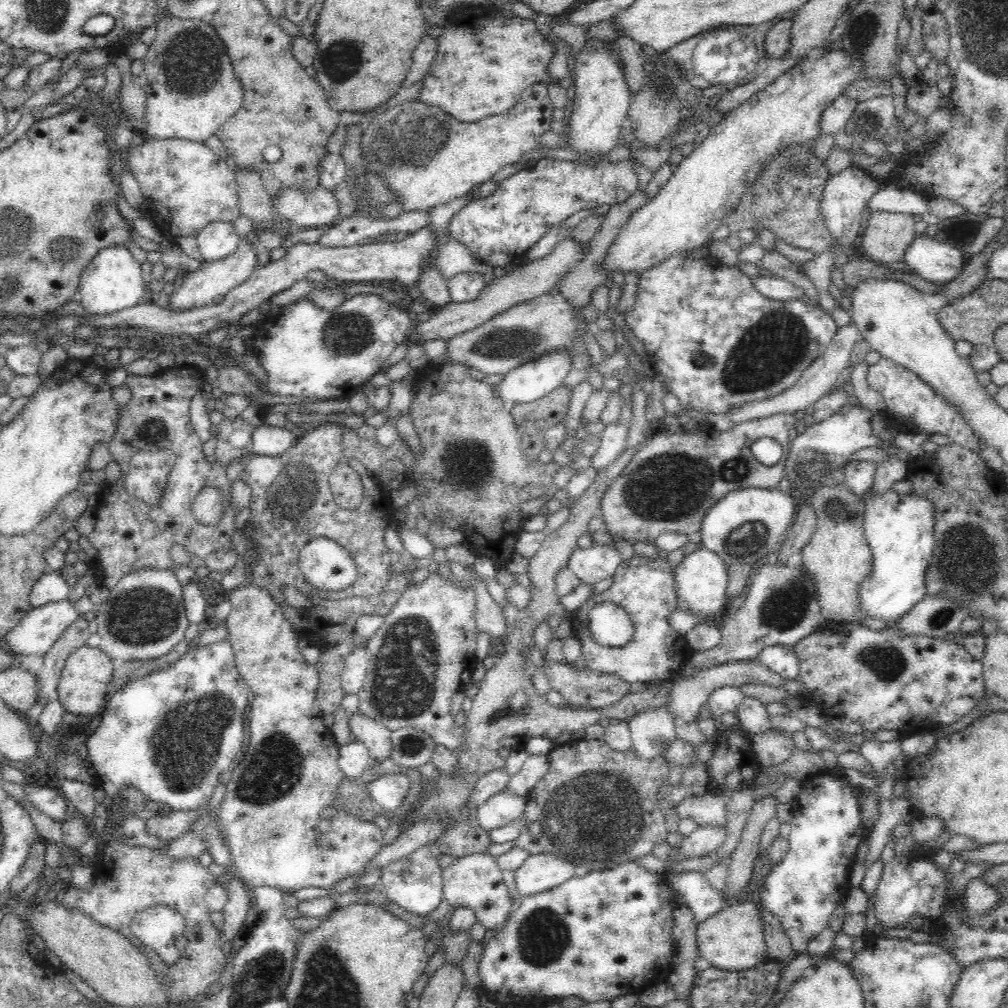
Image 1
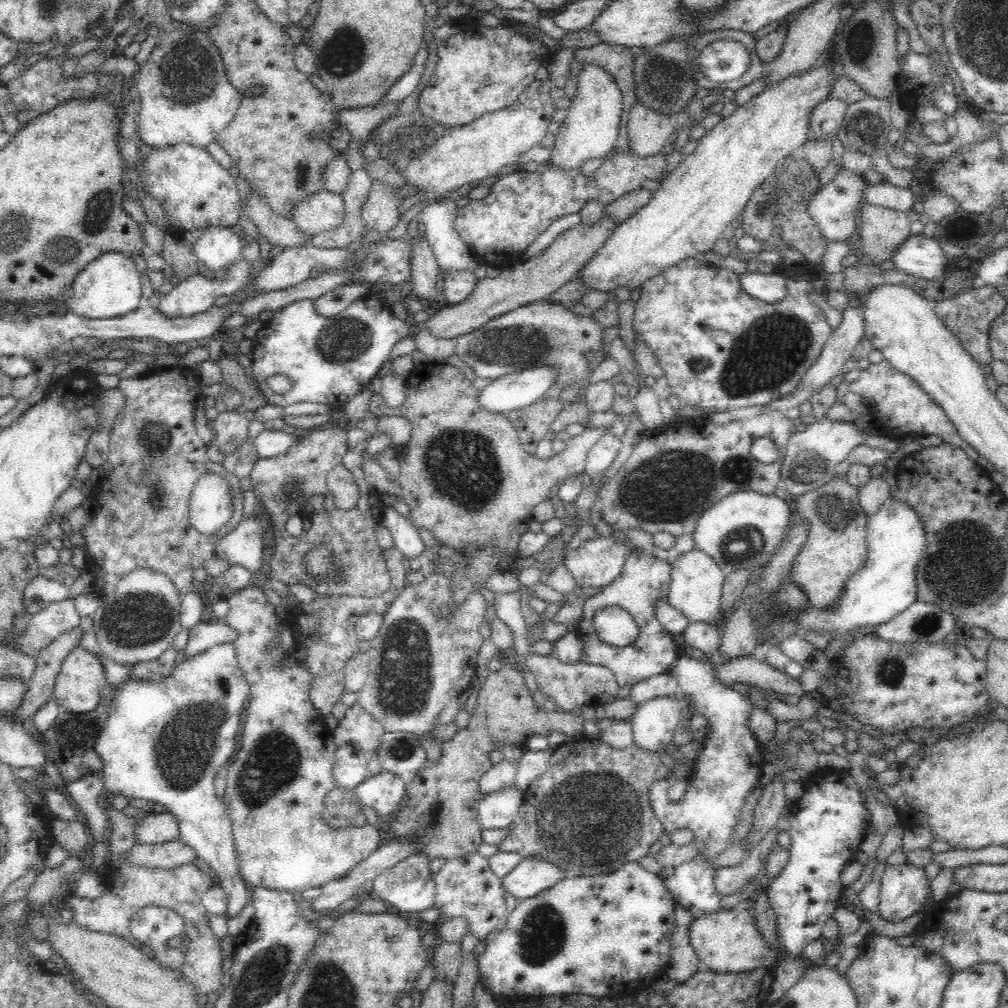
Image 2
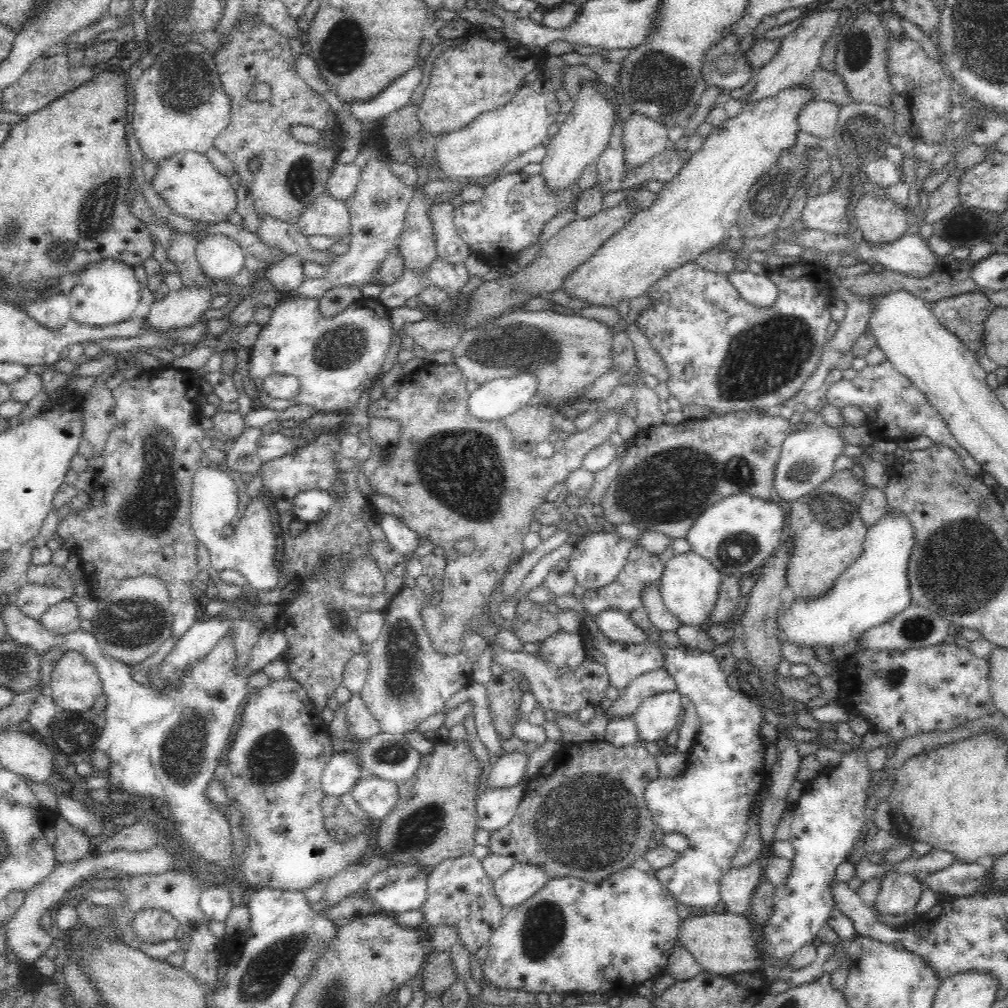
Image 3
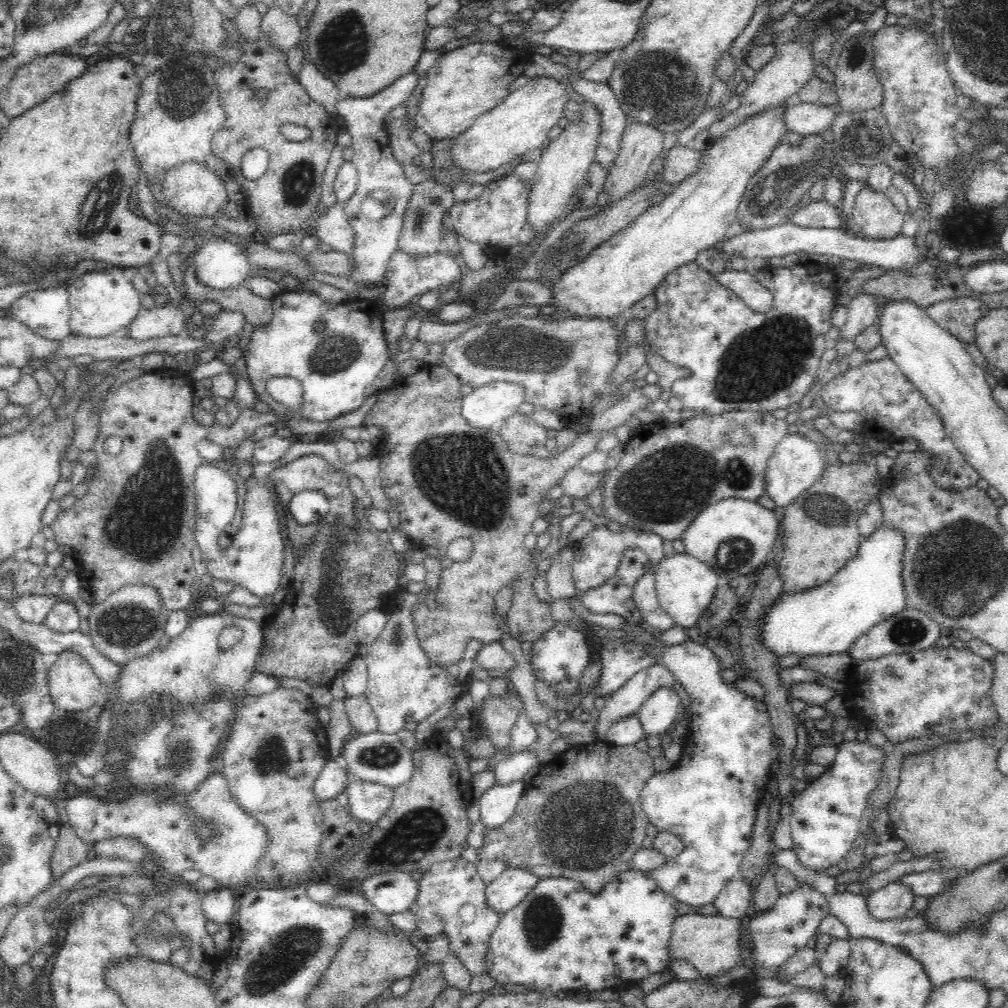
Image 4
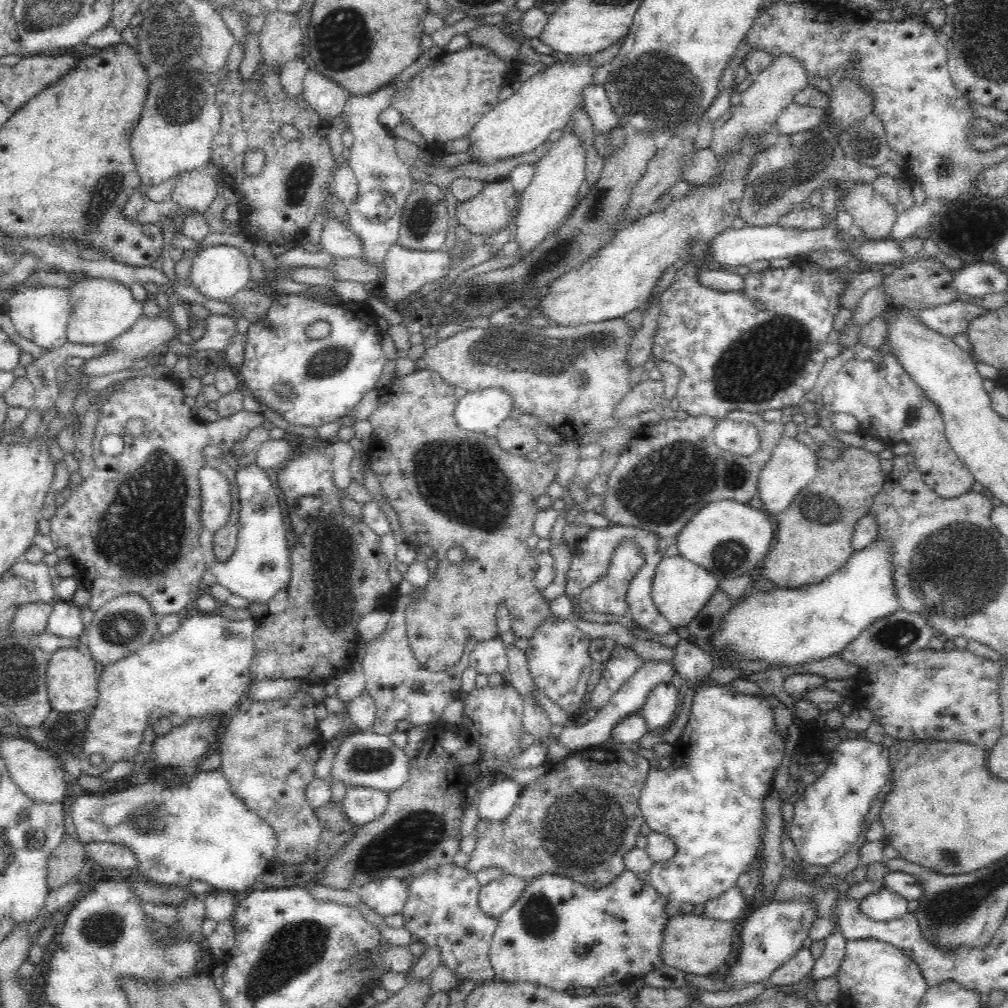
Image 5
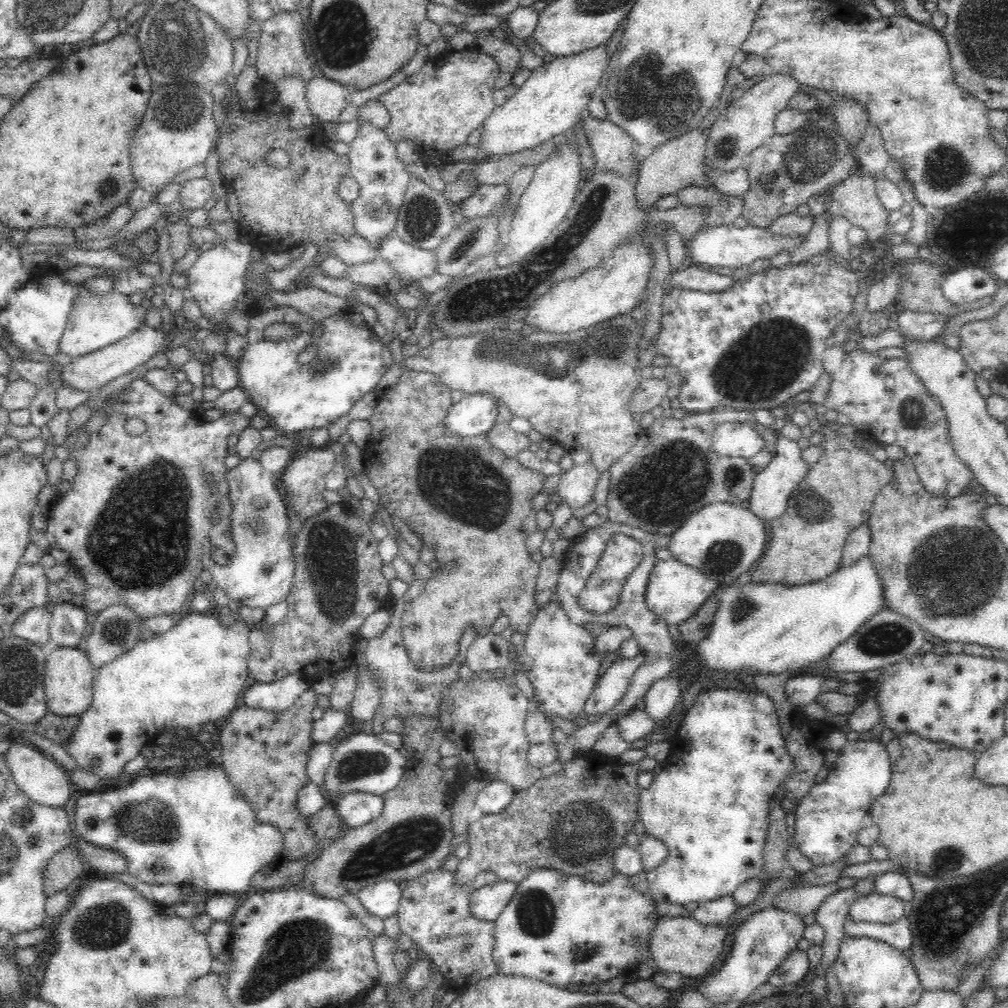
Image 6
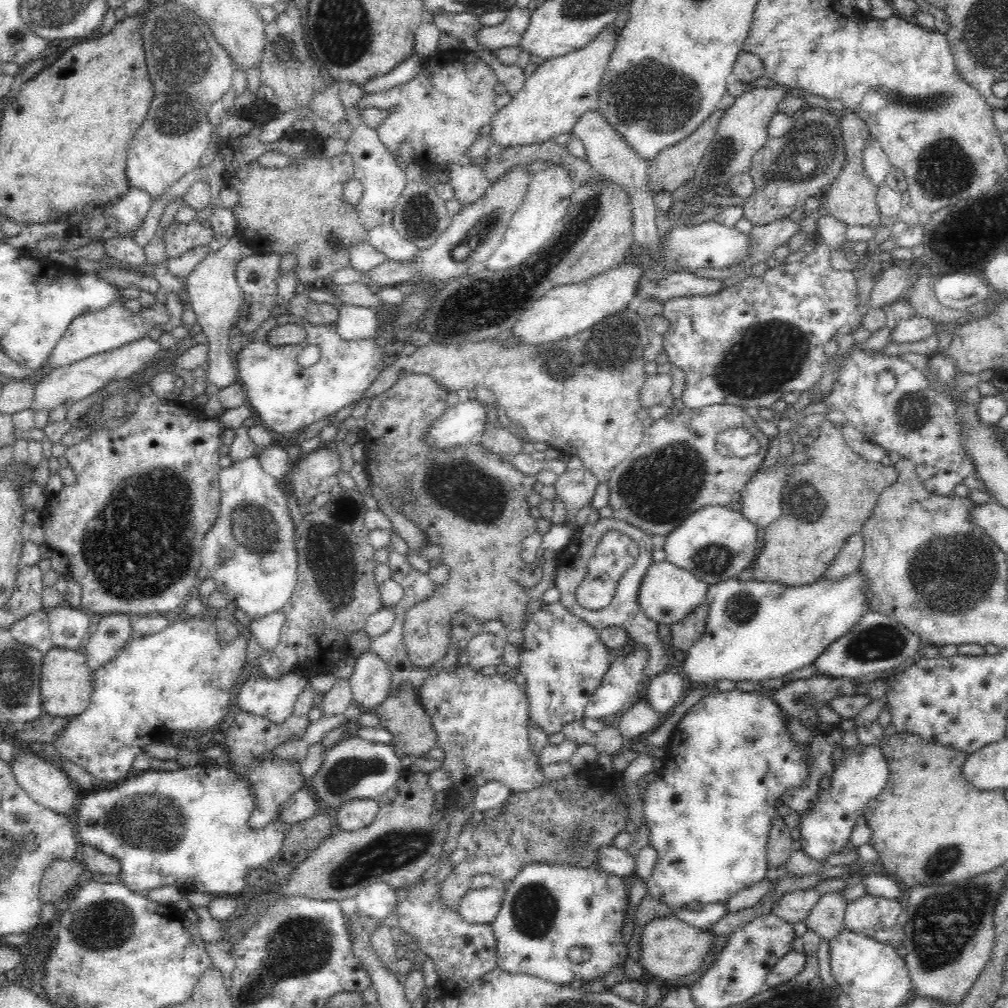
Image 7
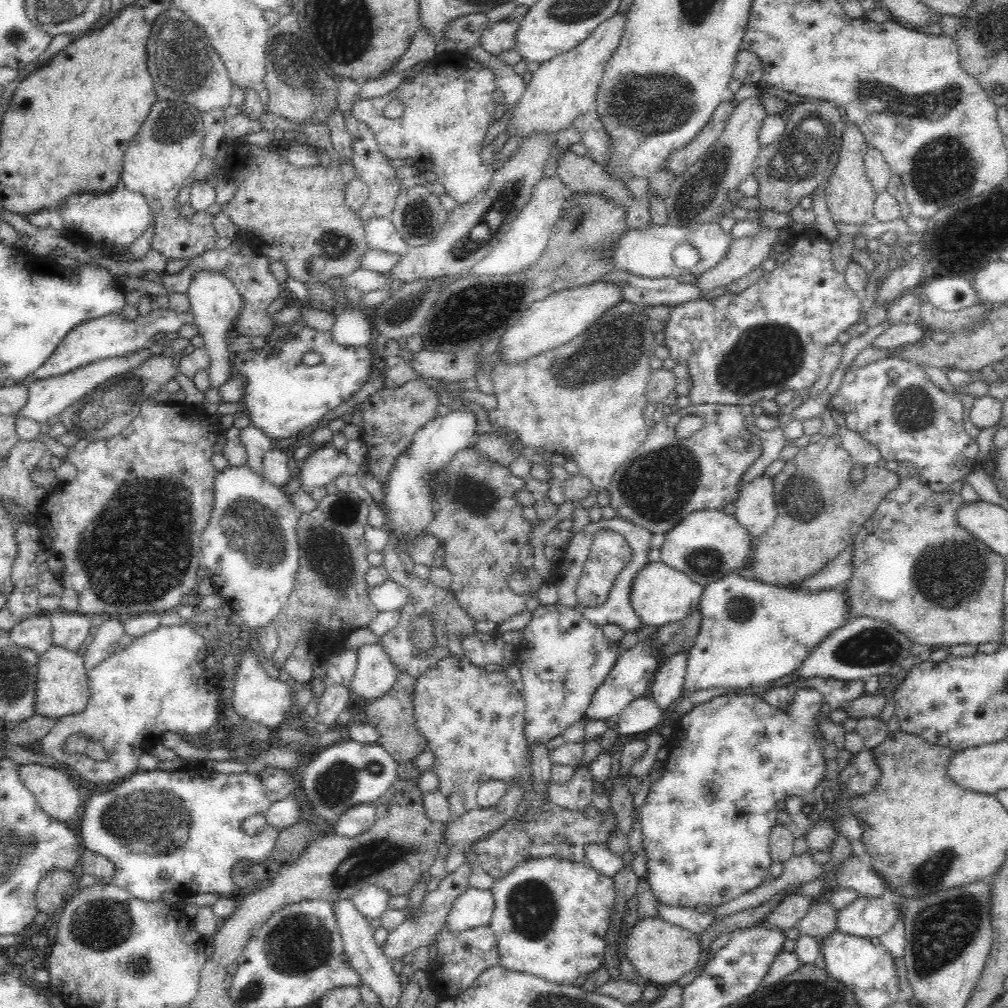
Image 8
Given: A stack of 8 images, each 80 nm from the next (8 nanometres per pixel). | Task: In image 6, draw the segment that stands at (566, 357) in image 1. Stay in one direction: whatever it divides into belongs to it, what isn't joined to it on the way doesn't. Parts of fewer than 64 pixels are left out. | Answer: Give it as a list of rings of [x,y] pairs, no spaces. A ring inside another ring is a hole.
[[[465,394],[450,407],[442,425],[460,437],[485,435],[499,421],[498,411],[498,402],[492,394]]]

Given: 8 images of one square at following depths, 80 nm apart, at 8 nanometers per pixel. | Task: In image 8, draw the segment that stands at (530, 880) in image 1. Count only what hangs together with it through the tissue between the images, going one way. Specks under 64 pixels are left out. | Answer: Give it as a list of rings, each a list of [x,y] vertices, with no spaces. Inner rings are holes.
[[[468,887],[464,894],[460,894],[452,902],[443,925],[443,932],[457,935],[463,930],[489,926],[493,906],[494,901],[492,901],[490,889],[480,890]]]

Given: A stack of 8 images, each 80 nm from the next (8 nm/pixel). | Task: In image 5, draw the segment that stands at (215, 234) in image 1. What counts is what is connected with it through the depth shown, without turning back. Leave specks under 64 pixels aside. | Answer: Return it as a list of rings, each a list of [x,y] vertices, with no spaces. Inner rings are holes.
[[[208,246],[199,250],[193,258],[190,274],[187,277],[192,284],[204,297],[216,301],[229,302],[239,290],[251,287],[250,266],[248,258],[240,248],[236,246]]]

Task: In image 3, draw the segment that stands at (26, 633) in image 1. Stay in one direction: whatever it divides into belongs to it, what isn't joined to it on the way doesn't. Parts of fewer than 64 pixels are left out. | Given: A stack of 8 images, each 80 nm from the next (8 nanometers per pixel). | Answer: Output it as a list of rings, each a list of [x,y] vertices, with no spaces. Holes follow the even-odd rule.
[[[70,599],[58,602],[42,614],[40,625],[52,633],[64,635],[79,630],[80,614],[78,607]]]

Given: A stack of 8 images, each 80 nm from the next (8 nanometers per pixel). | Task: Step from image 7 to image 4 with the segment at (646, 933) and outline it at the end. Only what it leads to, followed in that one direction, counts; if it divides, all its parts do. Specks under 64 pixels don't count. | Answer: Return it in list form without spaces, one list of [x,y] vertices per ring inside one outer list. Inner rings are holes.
[[[683,914],[672,922],[672,932],[668,940],[668,957],[670,962],[686,961],[701,975],[716,976],[740,966],[744,956],[740,948],[742,924],[740,919],[726,918],[720,915]]]

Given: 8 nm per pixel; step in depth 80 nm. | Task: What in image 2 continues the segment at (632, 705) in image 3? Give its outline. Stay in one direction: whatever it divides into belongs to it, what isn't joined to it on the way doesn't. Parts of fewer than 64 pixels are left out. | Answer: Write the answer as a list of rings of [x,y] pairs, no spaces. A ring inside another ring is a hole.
[[[667,671],[650,676],[650,678],[644,678],[644,680],[636,682],[636,684],[632,684],[626,699],[633,706],[639,707],[652,698],[670,696],[672,694],[679,695],[680,687],[676,678]]]

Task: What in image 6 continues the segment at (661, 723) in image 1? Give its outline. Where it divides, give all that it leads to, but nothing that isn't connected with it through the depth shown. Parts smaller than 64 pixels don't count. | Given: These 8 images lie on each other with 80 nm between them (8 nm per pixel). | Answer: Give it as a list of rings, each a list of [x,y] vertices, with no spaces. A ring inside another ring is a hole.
[[[674,674],[654,681],[650,688],[646,690],[646,713],[655,722],[668,718],[668,716],[671,716],[673,709],[680,706],[678,700],[682,698],[682,694],[680,678]]]

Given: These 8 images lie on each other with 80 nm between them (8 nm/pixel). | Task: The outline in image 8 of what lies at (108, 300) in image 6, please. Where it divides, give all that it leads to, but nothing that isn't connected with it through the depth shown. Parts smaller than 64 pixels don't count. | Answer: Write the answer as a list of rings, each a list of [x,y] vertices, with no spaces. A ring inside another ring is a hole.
[[[152,309],[146,317],[138,315],[132,321],[124,321],[120,314],[106,315],[75,326],[56,347],[56,350],[48,357],[48,360],[39,370],[32,373],[27,383],[34,383],[46,378],[60,378],[64,374],[70,374],[74,370],[103,361],[105,358],[125,357],[137,350],[148,346],[153,337],[160,332],[178,332],[182,326],[195,324],[191,311],[178,313],[171,309]]]

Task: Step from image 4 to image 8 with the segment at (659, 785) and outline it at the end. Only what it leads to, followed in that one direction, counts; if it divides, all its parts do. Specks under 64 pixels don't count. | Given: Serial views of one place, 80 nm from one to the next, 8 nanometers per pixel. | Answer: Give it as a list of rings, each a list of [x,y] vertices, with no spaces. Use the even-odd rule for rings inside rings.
[[[800,688],[793,694],[793,702],[789,705],[788,711],[769,706],[763,697],[754,695],[742,695],[730,692],[728,695],[713,697],[709,702],[704,702],[700,706],[694,706],[692,712],[688,712],[684,718],[680,718],[674,725],[673,735],[667,747],[669,755],[665,761],[664,770],[654,783],[650,785],[650,790],[646,795],[644,803],[641,805],[639,821],[642,829],[642,852],[646,858],[646,882],[650,885],[654,896],[659,902],[665,902],[672,906],[694,907],[708,904],[712,908],[726,904],[738,898],[741,894],[758,888],[768,876],[770,877],[770,867],[772,857],[770,857],[770,841],[772,829],[778,824],[776,820],[776,802],[785,800],[791,796],[804,796],[810,794],[819,782],[823,781],[827,764],[823,748],[823,732],[817,724],[823,719],[824,697],[816,688]]]

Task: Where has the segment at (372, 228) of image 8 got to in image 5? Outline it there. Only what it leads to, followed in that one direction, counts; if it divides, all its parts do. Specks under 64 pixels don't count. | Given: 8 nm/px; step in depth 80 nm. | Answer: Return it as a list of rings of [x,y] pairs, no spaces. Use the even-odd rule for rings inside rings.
[[[398,242],[392,244],[386,250],[384,256],[385,281],[384,298],[389,303],[396,307],[401,307],[406,303],[406,298],[418,293],[421,286],[432,280],[440,280],[446,277],[450,272],[450,255],[446,253],[446,249],[426,251],[418,249],[410,249],[400,245]]]

